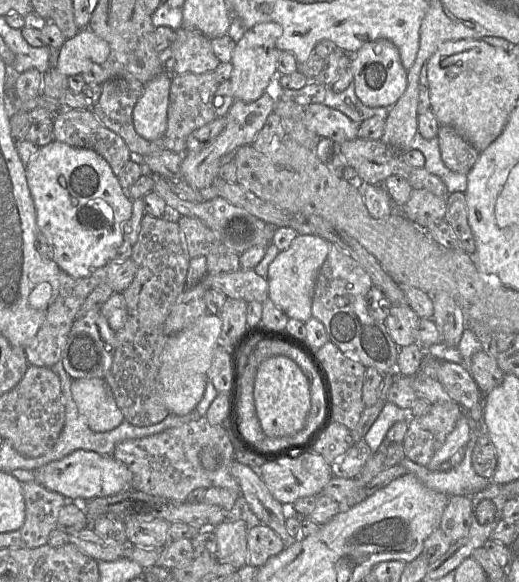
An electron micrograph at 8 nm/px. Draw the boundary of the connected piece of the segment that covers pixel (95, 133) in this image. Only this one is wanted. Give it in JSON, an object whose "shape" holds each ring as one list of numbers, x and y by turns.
{"shape":[[67,108,57,113,54,118,53,134,54,139,57,141,73,147,87,148,97,152,108,162,117,177,132,155,123,138,105,127,91,109]]}

